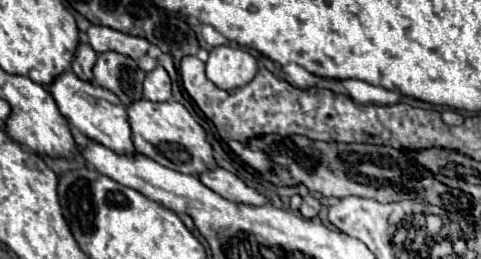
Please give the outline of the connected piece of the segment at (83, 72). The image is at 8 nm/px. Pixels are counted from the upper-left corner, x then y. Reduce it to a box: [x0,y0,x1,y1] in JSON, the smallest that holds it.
[71,41,97,81]

